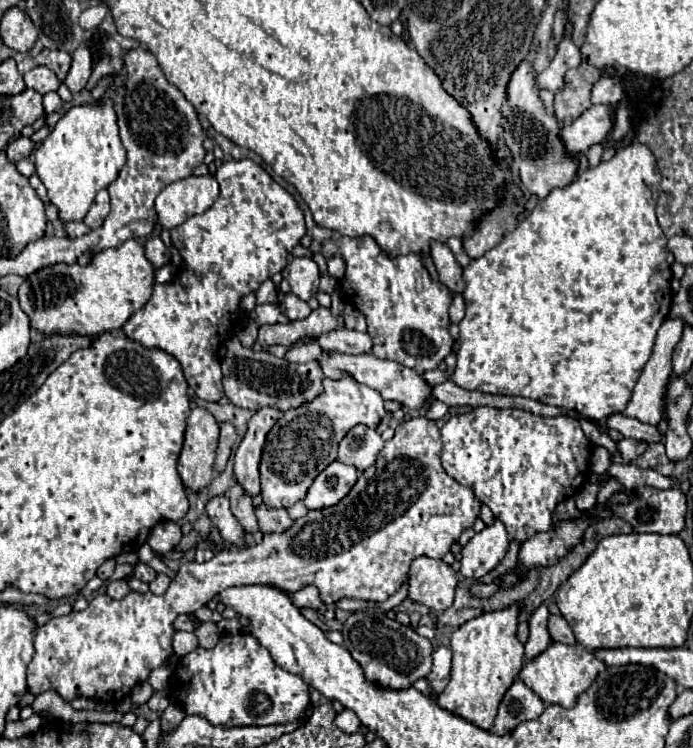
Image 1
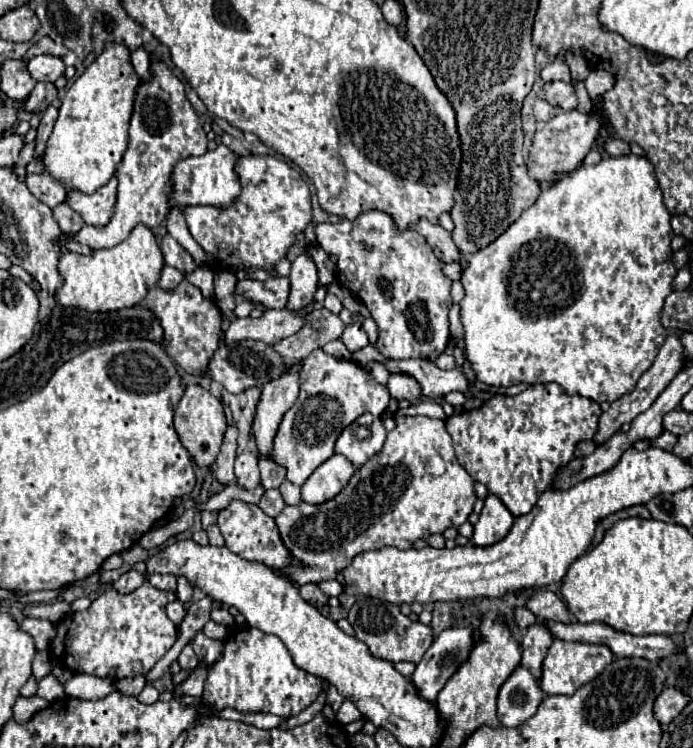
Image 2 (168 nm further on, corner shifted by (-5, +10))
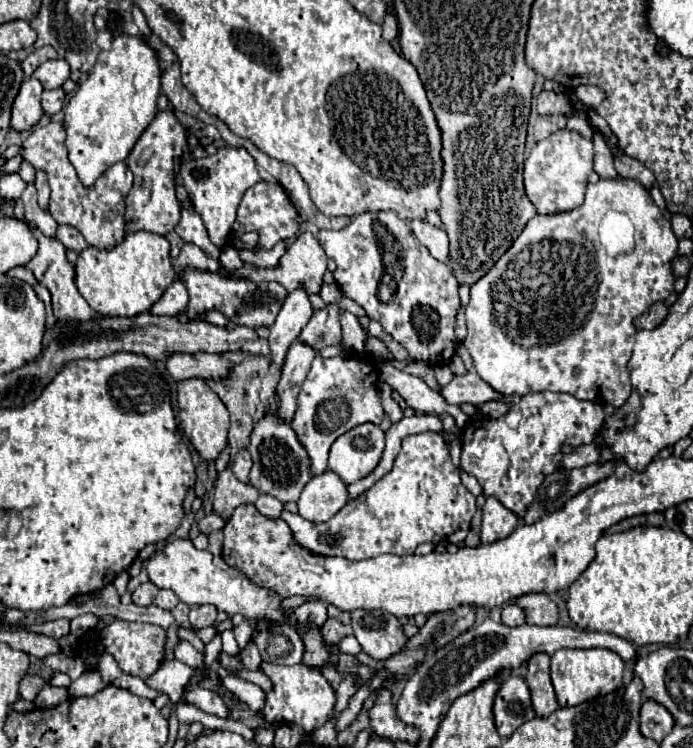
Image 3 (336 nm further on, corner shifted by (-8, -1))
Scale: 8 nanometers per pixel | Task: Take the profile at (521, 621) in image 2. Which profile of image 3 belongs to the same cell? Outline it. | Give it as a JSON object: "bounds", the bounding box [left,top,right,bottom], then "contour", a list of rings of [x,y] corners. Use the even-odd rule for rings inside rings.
{"bounds":[502,604,526,626],"contour":[[[506,604],[502,610],[502,622],[506,626],[522,626],[526,622],[522,608],[518,608],[516,604]]]}

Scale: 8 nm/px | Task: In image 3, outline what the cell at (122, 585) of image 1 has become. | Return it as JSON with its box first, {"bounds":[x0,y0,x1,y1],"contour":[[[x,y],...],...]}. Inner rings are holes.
{"bounds":[132,582,158,606],"contour":[[[152,582],[140,584],[140,586],[132,592],[132,602],[138,604],[138,606],[148,606],[148,604],[154,602],[156,592],[158,592],[158,588],[156,588]]]}

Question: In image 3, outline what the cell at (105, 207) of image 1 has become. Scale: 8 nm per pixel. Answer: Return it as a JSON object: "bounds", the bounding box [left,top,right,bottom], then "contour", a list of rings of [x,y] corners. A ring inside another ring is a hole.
{"bounds":[20,122,132,250],"contour":[[[50,122],[44,128],[36,128],[28,140],[22,144],[20,154],[32,166],[44,168],[48,172],[50,184],[50,204],[48,210],[58,224],[70,224],[82,232],[86,242],[98,250],[114,248],[124,236],[124,198],[130,190],[132,176],[124,162],[114,164],[106,174],[94,184],[94,188],[84,188],[74,172],[74,166],[68,162],[64,146],[64,128],[58,122]]]}

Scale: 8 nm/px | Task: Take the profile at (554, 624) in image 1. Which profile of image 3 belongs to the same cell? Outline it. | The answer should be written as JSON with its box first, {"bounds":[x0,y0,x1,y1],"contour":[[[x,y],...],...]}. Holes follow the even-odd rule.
{"bounds":[518,592,558,626],"contour":[[[542,592],[520,596],[518,606],[524,610],[528,624],[536,624],[536,626],[556,626],[558,624],[558,606]]]}

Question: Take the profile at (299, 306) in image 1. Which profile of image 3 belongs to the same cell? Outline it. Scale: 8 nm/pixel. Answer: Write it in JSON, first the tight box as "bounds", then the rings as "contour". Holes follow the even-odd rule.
{"bounds":[182,268,288,326],"contour":[[[184,268],[182,270],[182,282],[188,288],[190,294],[190,304],[186,308],[188,316],[194,318],[198,312],[204,310],[218,310],[226,314],[234,324],[242,326],[272,326],[288,292],[282,288],[278,282],[252,282],[252,280],[232,280],[232,278],[222,278],[220,274],[196,270],[196,268]]]}

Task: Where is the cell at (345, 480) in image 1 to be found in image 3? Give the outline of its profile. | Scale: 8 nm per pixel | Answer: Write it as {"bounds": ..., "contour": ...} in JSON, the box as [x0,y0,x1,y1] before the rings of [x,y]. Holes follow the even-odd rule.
{"bounds":[298,470,348,522],"contour":[[[326,470],[320,476],[312,476],[304,486],[298,500],[298,514],[310,522],[326,522],[334,514],[338,514],[340,508],[346,506],[346,502],[348,486],[336,472]]]}

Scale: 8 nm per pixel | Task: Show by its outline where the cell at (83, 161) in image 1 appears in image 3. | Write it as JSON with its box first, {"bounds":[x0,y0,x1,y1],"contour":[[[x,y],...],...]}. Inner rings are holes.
{"bounds":[64,34,158,188],"contour":[[[122,34],[112,42],[110,50],[98,54],[86,82],[78,86],[64,110],[68,160],[86,188],[92,188],[112,164],[126,160],[132,146],[156,114],[158,94],[158,58],[144,40]]]}

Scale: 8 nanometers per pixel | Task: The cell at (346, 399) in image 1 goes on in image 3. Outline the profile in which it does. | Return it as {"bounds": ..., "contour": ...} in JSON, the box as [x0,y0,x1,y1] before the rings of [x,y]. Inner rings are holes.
{"bounds":[292,358,384,476],"contour":[[[314,358],[312,368],[302,384],[298,396],[298,410],[292,420],[292,428],[298,442],[308,452],[310,474],[318,476],[328,470],[328,454],[334,440],[358,424],[380,424],[384,410],[380,408],[378,372],[372,364],[362,364],[358,358]]]}

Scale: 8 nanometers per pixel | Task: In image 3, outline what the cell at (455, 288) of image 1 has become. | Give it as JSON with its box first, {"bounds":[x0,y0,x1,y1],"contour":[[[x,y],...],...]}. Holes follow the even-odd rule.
{"bounds":[410,220,450,262],"contour":[[[412,220],[410,222],[414,236],[430,250],[430,254],[440,260],[440,262],[448,262],[450,254],[448,254],[448,236],[444,230],[438,230],[434,226],[430,226],[428,222],[422,220]]]}

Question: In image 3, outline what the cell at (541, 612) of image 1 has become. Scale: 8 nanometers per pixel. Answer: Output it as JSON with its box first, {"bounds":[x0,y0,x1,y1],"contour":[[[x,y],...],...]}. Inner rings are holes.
{"bounds":[526,652,558,716],"contour":[[[544,652],[534,654],[528,660],[528,674],[526,684],[530,686],[532,704],[538,716],[548,716],[558,708],[554,688],[550,682],[550,656]]]}

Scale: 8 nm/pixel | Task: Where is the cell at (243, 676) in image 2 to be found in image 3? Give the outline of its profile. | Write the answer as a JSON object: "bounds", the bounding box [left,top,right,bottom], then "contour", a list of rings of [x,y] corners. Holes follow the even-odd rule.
{"bounds":[260,662,336,732],"contour":[[[262,662],[260,672],[266,674],[272,682],[272,690],[266,692],[266,704],[260,710],[262,718],[268,724],[290,724],[292,722],[292,724],[302,726],[306,732],[312,732],[330,718],[334,702],[336,702],[336,694],[320,670],[306,668],[304,664],[278,666],[270,662]]]}

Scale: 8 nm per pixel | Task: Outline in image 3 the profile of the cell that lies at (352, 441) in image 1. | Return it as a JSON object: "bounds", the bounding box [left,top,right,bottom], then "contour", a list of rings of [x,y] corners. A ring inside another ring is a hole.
{"bounds":[328,424,384,484],"contour":[[[360,424],[342,434],[330,448],[328,468],[334,470],[346,484],[366,478],[378,464],[384,452],[384,432],[376,424]]]}

